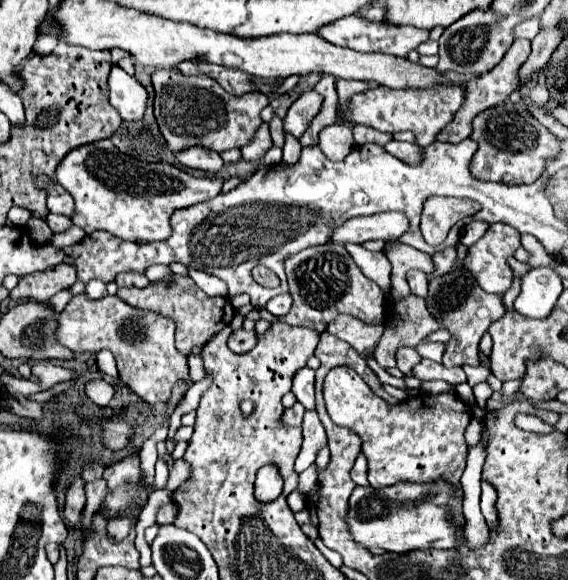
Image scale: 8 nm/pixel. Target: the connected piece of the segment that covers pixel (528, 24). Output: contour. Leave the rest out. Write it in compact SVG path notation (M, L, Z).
M525 19L525 23L521 21L521 23L513 29L515 39L529 39L529 41L531 41L537 33L539 33L539 19Z

